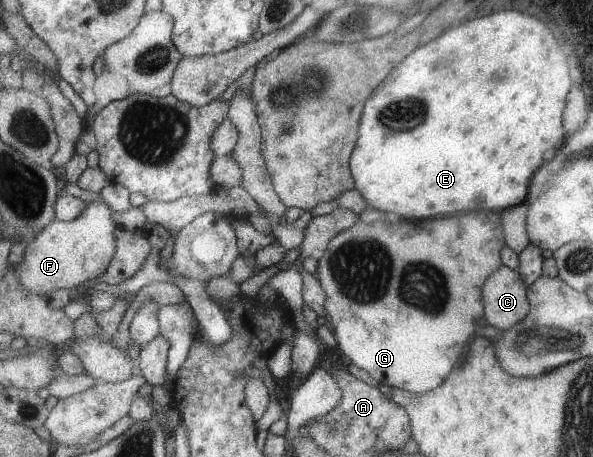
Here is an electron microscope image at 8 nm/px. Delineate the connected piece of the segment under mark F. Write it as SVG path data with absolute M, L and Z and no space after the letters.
M104 202L88 203L85 212L70 223L55 219L27 244L22 263L16 274L22 285L35 296L46 298L51 290L67 288L71 292L81 290L109 268L116 251L116 230L118 224L113 218L113 210Z

